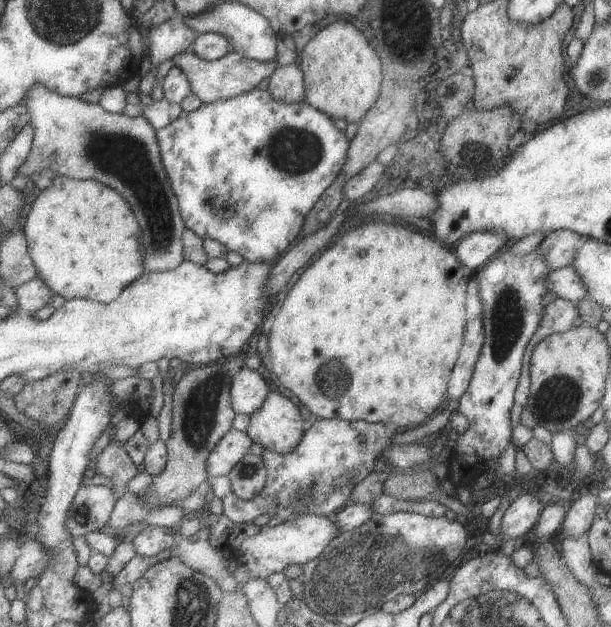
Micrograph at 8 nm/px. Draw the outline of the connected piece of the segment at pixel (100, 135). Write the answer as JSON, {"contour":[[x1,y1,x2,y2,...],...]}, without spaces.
{"contour":[[40,83,30,88,24,104,30,110,30,122,34,126,35,137,30,156,18,170,18,175,28,179,34,172,50,168,61,176,74,180,96,180,116,189,134,206,136,218,142,227,141,241,146,248,144,268,148,272,160,272,176,270,178,266,182,266,186,262,183,238,187,226,182,218,178,195,166,168,163,167,161,146,153,122,142,115,130,117,122,113,108,112,99,102,89,103,82,98,67,97,59,92,52,92]]}

